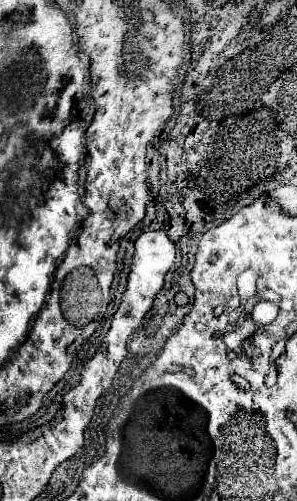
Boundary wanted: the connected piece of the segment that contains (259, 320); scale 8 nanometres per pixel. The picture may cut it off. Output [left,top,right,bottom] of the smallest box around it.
[250,298,279,326]

